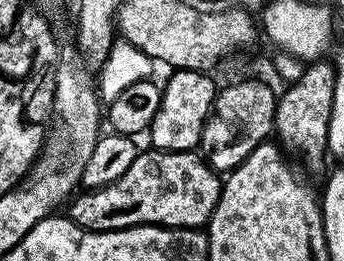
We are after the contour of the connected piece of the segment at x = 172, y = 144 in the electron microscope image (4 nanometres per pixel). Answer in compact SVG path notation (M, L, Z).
M179 69L171 74L163 84L160 107L148 130L149 144L166 152L191 152L201 144L202 124L214 104L218 87L199 70Z

